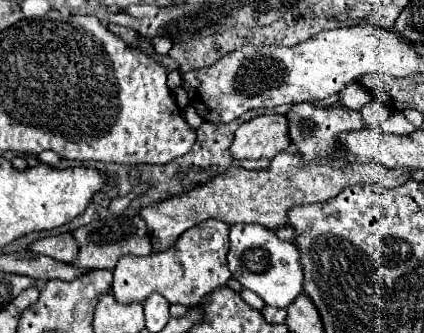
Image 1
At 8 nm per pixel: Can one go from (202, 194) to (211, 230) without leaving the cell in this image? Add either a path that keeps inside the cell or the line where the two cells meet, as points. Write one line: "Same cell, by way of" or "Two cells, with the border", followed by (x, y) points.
Two cells, with the border (174, 244), (187, 229), (196, 227), (199, 223), (207, 221), (207, 219), (223, 221), (223, 223), (230, 226)

